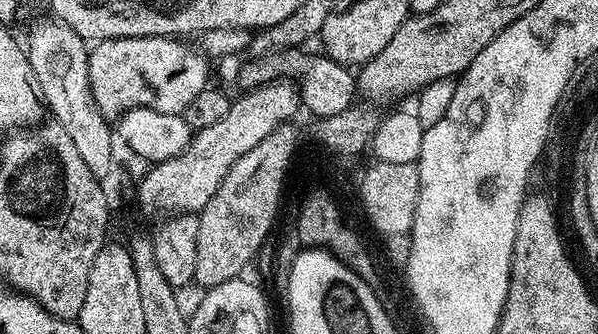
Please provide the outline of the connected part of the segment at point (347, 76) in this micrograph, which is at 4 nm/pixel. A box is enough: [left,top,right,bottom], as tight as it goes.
[238,48,356,119]

